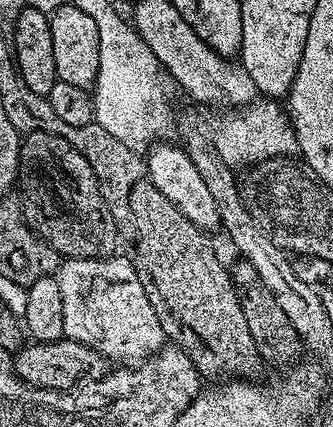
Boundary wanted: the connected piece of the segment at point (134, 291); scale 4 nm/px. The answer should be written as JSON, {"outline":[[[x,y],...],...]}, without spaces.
{"outline":[[[107,257],[105,259],[66,259],[56,272],[60,294],[64,300],[64,336],[88,345],[101,353],[107,361],[122,358],[126,365],[137,365],[147,357],[158,354],[164,346],[162,326],[136,277],[136,269],[129,258]]]}

